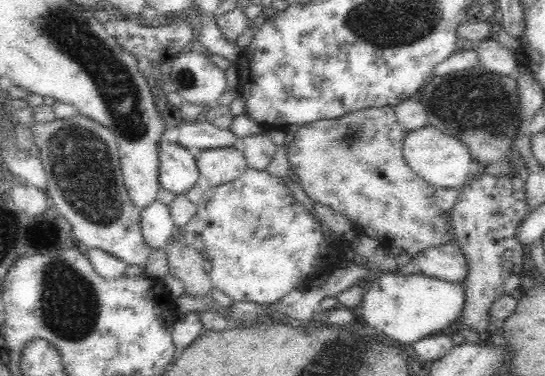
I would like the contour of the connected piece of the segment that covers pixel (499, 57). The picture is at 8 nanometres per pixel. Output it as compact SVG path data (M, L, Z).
M481 40L476 43L475 48L482 68L501 76L514 74L517 65L516 54L502 46L498 40Z

